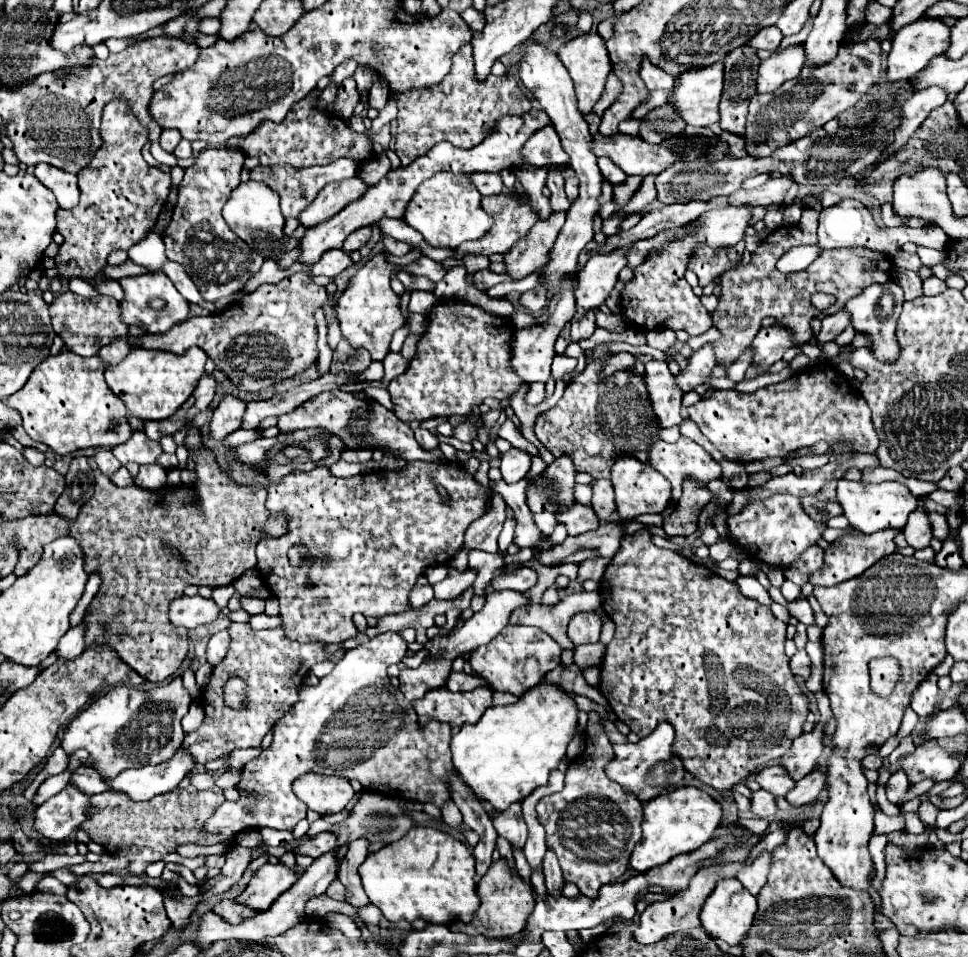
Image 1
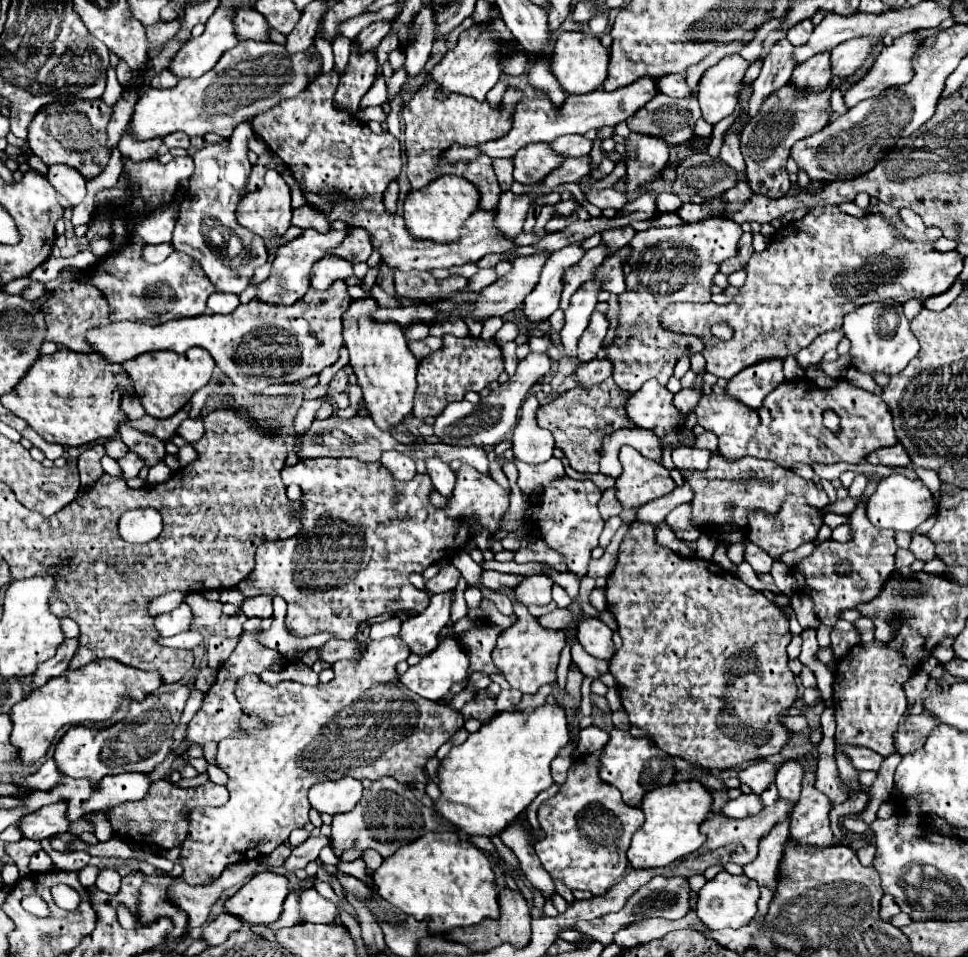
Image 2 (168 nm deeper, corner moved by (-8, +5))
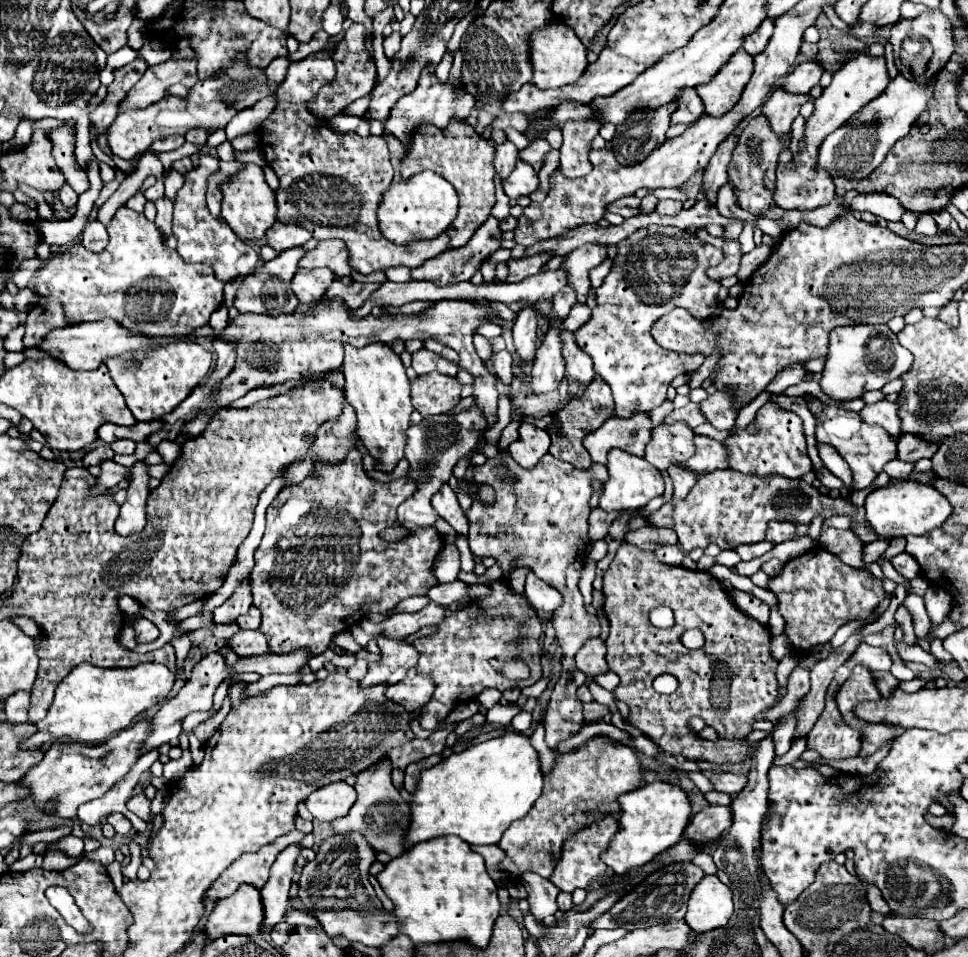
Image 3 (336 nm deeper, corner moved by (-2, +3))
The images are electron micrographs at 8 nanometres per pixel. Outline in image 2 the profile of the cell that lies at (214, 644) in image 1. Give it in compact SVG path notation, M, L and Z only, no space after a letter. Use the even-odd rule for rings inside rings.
M230 617L226 625L226 637L236 639L242 633L242 617Z

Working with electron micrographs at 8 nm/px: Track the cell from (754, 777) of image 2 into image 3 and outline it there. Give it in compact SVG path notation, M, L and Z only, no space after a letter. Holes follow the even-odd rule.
M714 773L710 777L710 783L714 785L716 791L734 795L736 791L740 791L740 787L744 787L746 779L748 779L746 775L736 775L736 773Z

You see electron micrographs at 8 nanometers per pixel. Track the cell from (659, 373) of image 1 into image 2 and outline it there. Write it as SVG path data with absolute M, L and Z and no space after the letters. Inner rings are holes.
M650 379L642 385L642 389L638 389L638 393L632 395L626 411L634 425L652 429L658 437L664 437L686 421L684 413L676 409L672 399L674 395L664 385Z

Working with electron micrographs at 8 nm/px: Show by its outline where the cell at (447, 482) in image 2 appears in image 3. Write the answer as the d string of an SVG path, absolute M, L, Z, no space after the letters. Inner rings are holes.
M444 485L442 491L436 493L436 497L432 499L432 507L436 509L436 513L448 521L452 525L452 529L456 533L462 533L467 536L469 531L468 519L464 515L464 511L458 505L458 499L454 495L454 491L450 489L450 485Z

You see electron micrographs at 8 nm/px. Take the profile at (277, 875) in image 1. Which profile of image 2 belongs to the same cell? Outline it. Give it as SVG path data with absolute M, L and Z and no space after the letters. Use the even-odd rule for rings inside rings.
M264 871L254 875L236 895L226 899L226 913L234 913L248 923L272 923L282 913L282 903L290 893L286 875Z

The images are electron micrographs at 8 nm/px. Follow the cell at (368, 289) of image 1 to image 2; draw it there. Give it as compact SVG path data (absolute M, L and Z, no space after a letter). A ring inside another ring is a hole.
M372 297L356 299L350 303L348 311L344 313L344 343L350 351L350 365L354 367L358 385L364 391L364 401L366 409L370 409L370 417L380 429L390 431L398 421L404 421L404 417L410 415L416 389L418 359L408 349L398 323L380 323L372 319L372 313L376 309L380 309L380 305Z

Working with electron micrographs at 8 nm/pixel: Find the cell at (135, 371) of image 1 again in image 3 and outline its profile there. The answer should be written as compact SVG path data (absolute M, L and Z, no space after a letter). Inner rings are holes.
M172 343L108 357L104 359L104 363L116 387L124 395L132 415L138 421L154 421L162 415L172 413L192 393L194 387L204 383L204 377L208 375L212 365L212 355L200 343Z

